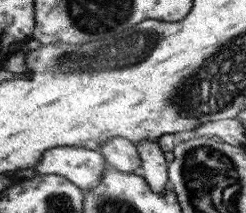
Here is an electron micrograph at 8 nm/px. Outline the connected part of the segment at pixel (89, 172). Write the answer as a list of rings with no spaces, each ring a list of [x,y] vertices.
[[[55,147],[45,151],[39,164],[32,169],[39,175],[59,175],[87,191],[97,187],[109,166],[98,150],[83,147]]]

